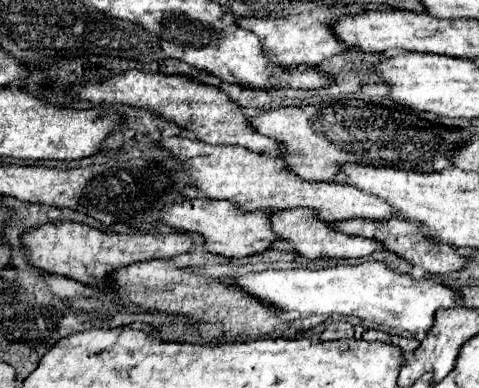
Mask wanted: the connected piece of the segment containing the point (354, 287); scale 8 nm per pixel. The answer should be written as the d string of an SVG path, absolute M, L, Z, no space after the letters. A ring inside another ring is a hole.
M367 260L363 264L327 266L319 270L265 270L257 274L243 274L229 278L229 286L239 288L245 294L253 294L259 302L273 308L275 312L297 312L301 316L357 316L397 332L419 332L433 326L437 308L463 306L457 290L447 288L429 278L413 280L409 274L393 272L385 262Z

